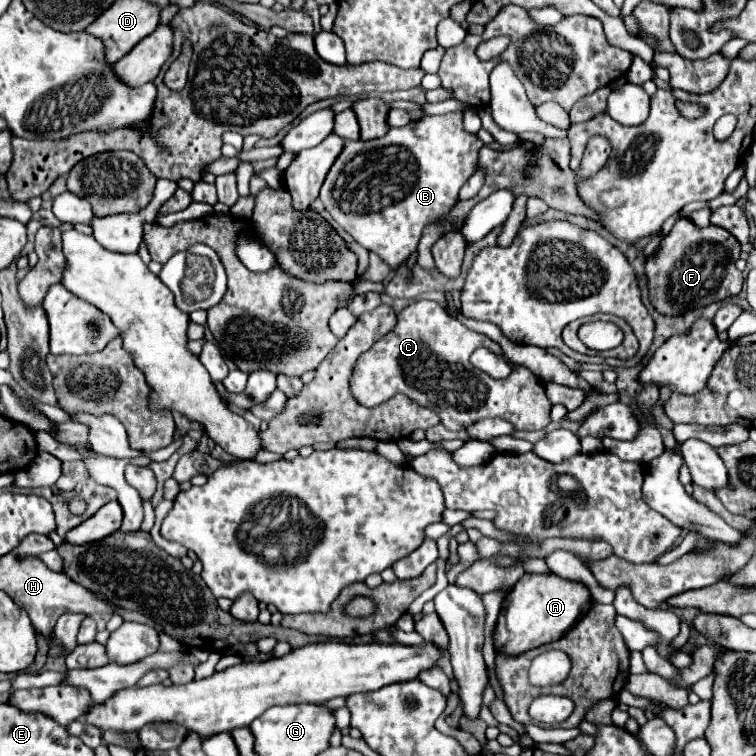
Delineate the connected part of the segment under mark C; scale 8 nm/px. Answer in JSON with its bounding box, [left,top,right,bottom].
[350,301,552,431]

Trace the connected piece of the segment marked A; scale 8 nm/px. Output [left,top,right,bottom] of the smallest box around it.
[494,573,592,655]

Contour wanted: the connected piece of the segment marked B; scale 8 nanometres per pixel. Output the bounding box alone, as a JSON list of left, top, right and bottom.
[320,111,484,267]

